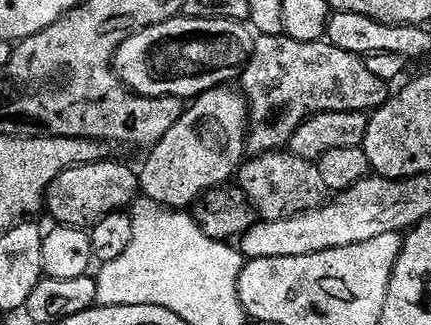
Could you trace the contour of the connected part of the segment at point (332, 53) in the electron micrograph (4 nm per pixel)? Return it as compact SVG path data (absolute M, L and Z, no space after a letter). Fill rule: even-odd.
M283 35L255 38L252 58L242 70L244 86L242 92L250 106L250 132L246 137L249 154L274 153L283 150L291 142L293 131L318 113L358 113L375 111L385 105L390 96L389 82L383 81L370 71L367 60L361 54L342 51L329 45L327 40L302 43Z

